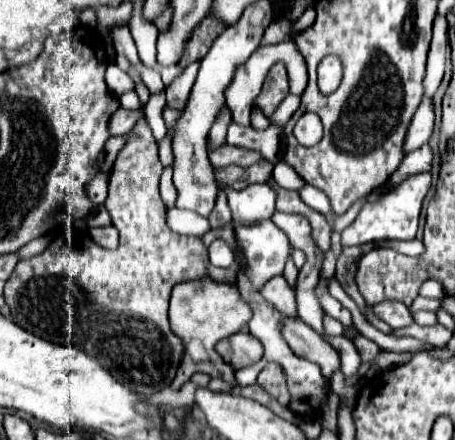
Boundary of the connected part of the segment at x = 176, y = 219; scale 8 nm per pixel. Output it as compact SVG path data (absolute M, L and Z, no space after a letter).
M170 209L168 227L176 233L196 235L196 237L202 237L204 233L210 231L210 223L206 217L194 213L194 211L186 211L186 209Z

